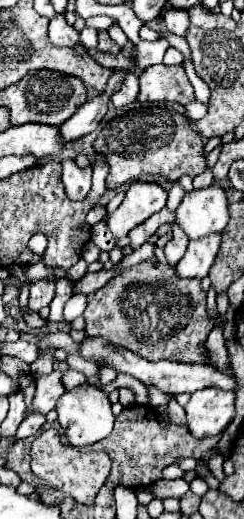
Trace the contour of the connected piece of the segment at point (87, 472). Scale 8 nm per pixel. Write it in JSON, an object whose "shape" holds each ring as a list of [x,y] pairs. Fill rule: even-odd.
{"shape":[[[56,429],[42,431],[34,439],[30,457],[32,457],[32,471],[44,483],[50,483],[58,491],[76,499],[78,503],[94,503],[98,491],[102,489],[102,485],[106,483],[106,479],[110,475],[110,465],[112,465],[108,453],[104,453],[104,451],[98,451],[98,461],[96,461],[96,453],[94,453],[94,457],[90,457],[88,453],[80,453],[80,449],[76,449],[72,445],[64,445],[60,441]]]}

